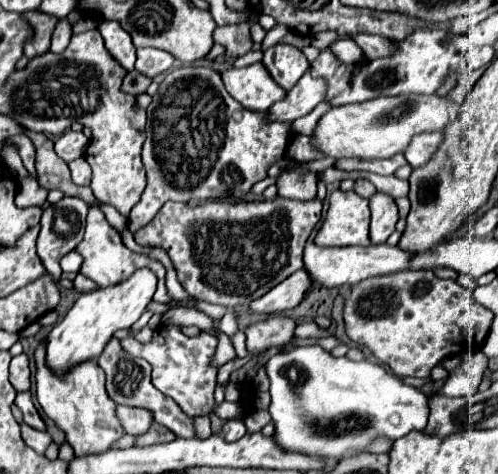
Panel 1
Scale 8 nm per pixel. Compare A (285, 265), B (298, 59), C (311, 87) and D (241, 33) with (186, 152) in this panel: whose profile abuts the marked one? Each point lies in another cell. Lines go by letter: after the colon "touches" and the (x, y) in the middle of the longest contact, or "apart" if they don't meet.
A: touches (192, 202)
B: touches (270, 73)
C: touches (273, 105)
D: touches (242, 55)

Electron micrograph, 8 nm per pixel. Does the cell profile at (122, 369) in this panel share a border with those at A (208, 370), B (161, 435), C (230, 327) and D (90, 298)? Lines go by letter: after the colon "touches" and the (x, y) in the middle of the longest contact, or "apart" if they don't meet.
A: touches (170, 397)
B: touches (166, 428)
C: apart
D: touches (105, 348)

